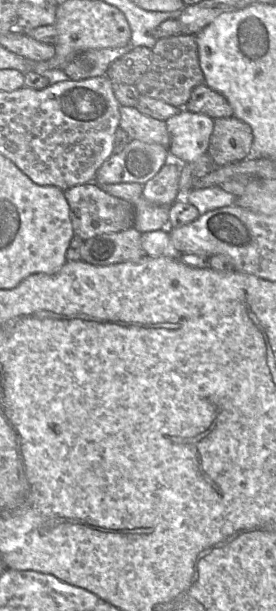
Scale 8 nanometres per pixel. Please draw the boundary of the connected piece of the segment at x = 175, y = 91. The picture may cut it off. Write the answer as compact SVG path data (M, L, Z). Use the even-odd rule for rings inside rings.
M175 35L158 39L152 50L147 72L135 84L141 95L162 100L180 109L190 99L192 90L205 82L200 67L196 35Z

